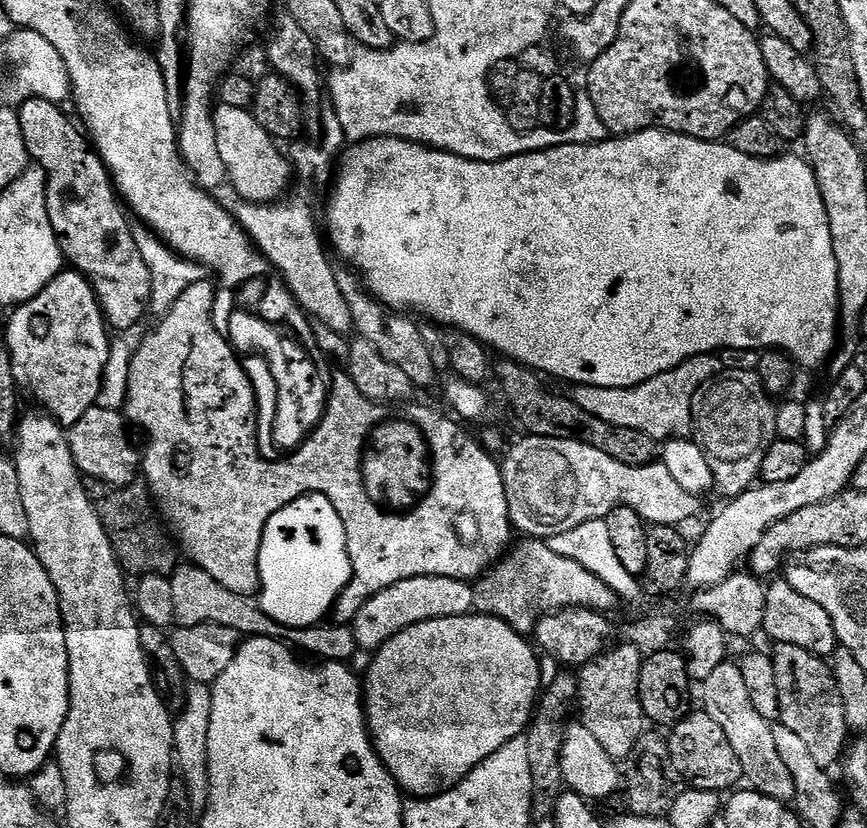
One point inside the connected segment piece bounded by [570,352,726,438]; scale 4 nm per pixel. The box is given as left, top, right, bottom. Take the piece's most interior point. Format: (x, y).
(662, 406)

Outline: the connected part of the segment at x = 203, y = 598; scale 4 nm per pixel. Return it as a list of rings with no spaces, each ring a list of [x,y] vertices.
[[[177,567],[174,573],[175,619],[181,620],[179,623],[183,627],[188,628],[200,623],[218,623],[227,628],[235,628],[240,634],[275,635],[277,633],[277,620],[268,615],[255,599],[222,586],[222,582],[218,582],[218,578],[210,575],[205,568],[184,567]]]

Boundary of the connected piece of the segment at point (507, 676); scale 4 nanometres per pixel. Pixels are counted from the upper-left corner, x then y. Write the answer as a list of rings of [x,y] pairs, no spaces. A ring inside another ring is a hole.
[[[469,614],[434,618],[410,626],[393,640],[388,640],[375,653],[376,661],[372,664],[372,688],[370,684],[370,731],[380,755],[385,758],[385,763],[405,793],[413,792],[413,797],[427,798],[449,792],[451,788],[462,783],[482,762],[486,762],[490,754],[502,750],[502,746],[506,746],[506,742],[510,742],[516,736],[525,735],[542,696],[542,683],[540,684],[540,660],[536,657],[537,649],[524,640],[527,640],[525,633],[513,627],[507,619],[491,614]]]

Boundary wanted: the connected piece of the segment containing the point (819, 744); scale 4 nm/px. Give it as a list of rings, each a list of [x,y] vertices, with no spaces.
[[[790,646],[787,652],[794,696],[789,702],[787,699],[786,705],[781,709],[781,725],[802,738],[820,766],[831,769],[837,761],[839,763],[843,759],[849,743],[850,729],[845,714],[843,688],[837,682],[827,659],[802,647]]]

